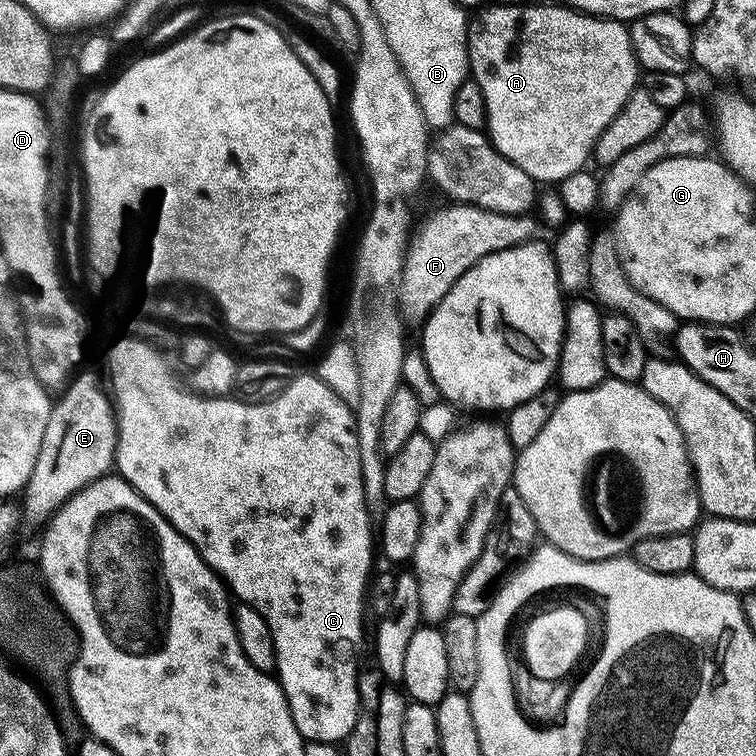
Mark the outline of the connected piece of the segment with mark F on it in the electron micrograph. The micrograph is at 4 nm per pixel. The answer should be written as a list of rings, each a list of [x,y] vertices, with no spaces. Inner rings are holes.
[[[451,206],[436,212],[424,224],[424,229],[419,229],[414,241],[408,249],[404,262],[404,272],[400,276],[398,285],[398,303],[404,319],[409,325],[423,325],[435,311],[436,307],[454,290],[454,286],[474,266],[478,266],[487,256],[493,256],[499,252],[505,252],[511,248],[520,248],[524,244],[531,244],[537,239],[536,236],[542,229],[539,219],[532,220],[527,216],[503,216],[497,212],[487,212],[485,208],[474,208],[471,206]]]

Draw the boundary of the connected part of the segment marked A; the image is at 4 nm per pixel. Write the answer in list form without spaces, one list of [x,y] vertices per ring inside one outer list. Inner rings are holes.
[[[496,2],[493,3],[490,8],[487,8],[487,6],[481,7],[479,11],[475,13],[474,19],[468,25],[468,50],[484,50],[484,64],[482,64],[482,62],[480,62],[480,64],[473,64],[476,58],[468,58],[468,62],[470,65],[471,75],[478,82],[478,86],[482,86],[482,94],[486,94],[486,110],[488,111],[488,127],[486,129],[486,132],[487,135],[492,135],[492,137],[490,137],[490,143],[492,147],[495,148],[496,151],[500,152],[503,156],[505,156],[507,160],[509,160],[510,162],[514,162],[514,166],[518,166],[518,170],[526,170],[526,174],[530,174],[530,178],[532,180],[539,182],[541,185],[548,184],[544,186],[559,185],[561,180],[565,180],[566,178],[570,178],[574,174],[578,174],[579,172],[585,171],[587,164],[584,163],[586,163],[587,160],[591,161],[593,159],[596,150],[596,142],[597,140],[599,140],[600,135],[610,127],[610,125],[614,122],[614,118],[618,118],[618,114],[622,114],[622,110],[628,105],[628,103],[632,101],[632,96],[638,90],[639,84],[636,83],[639,82],[640,76],[642,77],[642,69],[640,63],[636,61],[636,55],[634,54],[634,48],[632,47],[632,33],[627,23],[621,22],[619,20],[609,20],[607,18],[601,18],[598,16],[589,16],[583,12],[577,12],[574,8],[565,8],[563,6],[557,6],[557,8],[555,8],[555,6],[552,4],[532,4],[529,6],[529,8],[523,8],[523,6],[520,4]],[[492,22],[494,22],[494,24],[500,24],[500,26],[504,24],[504,26],[506,26],[506,28],[510,30],[510,32],[508,32],[508,36],[504,36],[504,28],[502,28],[502,30],[500,30],[502,34],[496,34],[498,42],[496,42],[496,40],[492,42],[492,38],[490,38],[490,24],[492,24]],[[474,34],[484,34],[484,38],[490,38],[490,40],[488,40],[486,44],[482,42],[482,46],[484,46],[486,50],[484,50],[484,48],[476,48],[476,44],[474,44]],[[494,44],[498,46],[498,52],[494,52],[494,50],[488,50],[488,48],[494,48]]]

